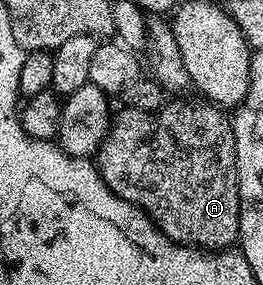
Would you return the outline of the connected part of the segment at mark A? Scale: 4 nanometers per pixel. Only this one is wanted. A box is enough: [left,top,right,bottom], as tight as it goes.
[97,99,239,251]

